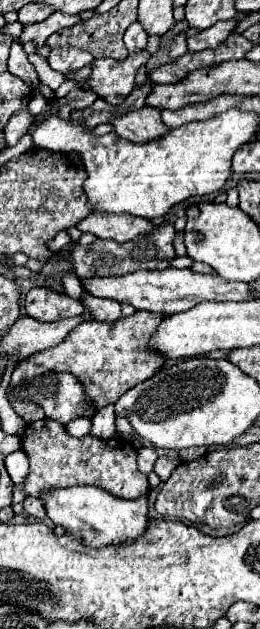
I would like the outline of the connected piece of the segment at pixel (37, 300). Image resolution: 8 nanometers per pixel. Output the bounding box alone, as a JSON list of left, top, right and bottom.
[25,287,85,321]

